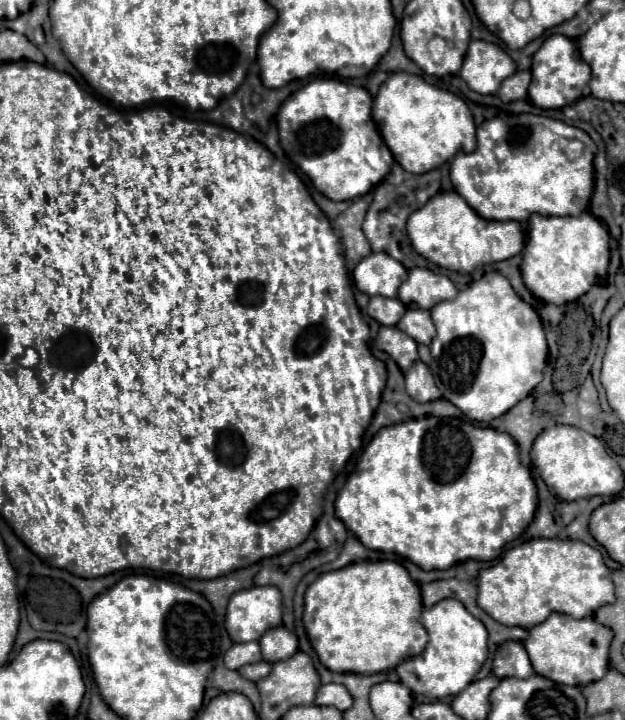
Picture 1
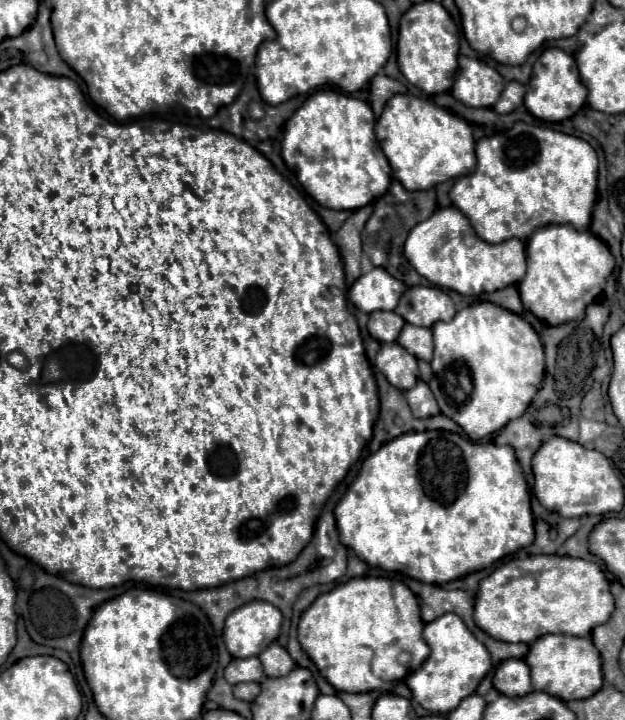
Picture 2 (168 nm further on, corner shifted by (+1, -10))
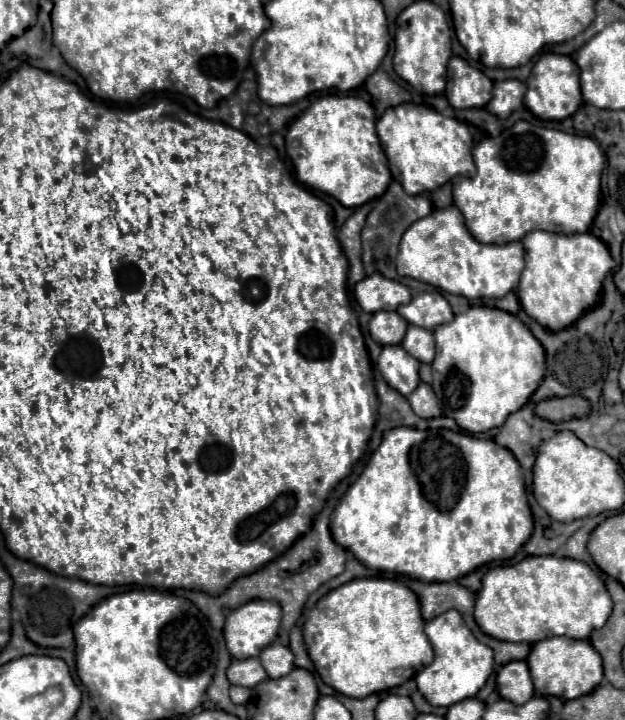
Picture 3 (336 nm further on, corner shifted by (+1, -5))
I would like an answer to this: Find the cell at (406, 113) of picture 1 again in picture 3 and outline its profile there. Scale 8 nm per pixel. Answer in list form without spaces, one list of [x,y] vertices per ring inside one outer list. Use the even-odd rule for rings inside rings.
[[[399,104],[387,108],[377,120],[377,136],[381,148],[389,160],[389,170],[393,180],[397,180],[407,194],[431,192],[455,176],[475,174],[475,164],[471,156],[473,136],[465,122],[439,114],[431,106],[423,104]]]

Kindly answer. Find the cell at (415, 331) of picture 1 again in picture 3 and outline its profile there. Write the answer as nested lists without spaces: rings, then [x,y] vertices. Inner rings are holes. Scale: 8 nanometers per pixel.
[[[409,326],[401,346],[423,364],[431,364],[435,358],[435,340],[433,340],[431,330],[425,330],[419,326]]]

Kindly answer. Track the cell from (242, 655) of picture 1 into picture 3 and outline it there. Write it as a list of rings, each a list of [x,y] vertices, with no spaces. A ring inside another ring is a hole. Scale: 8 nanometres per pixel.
[[[247,658],[247,660],[233,660],[227,678],[235,686],[245,686],[245,688],[255,688],[259,682],[267,680],[267,672],[263,670],[261,662],[257,658]]]

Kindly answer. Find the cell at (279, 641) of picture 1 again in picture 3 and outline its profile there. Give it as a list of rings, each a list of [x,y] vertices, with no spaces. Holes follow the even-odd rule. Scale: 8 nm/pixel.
[[[275,642],[267,650],[263,650],[259,660],[263,662],[263,668],[267,670],[269,678],[281,678],[295,668],[293,652],[287,646],[281,646],[279,642]]]

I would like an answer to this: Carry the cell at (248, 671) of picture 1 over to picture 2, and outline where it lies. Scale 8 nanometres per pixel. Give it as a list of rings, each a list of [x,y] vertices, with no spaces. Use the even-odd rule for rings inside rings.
[[[237,683],[233,687],[233,695],[237,699],[251,701],[251,699],[255,699],[255,695],[259,695],[259,683]]]

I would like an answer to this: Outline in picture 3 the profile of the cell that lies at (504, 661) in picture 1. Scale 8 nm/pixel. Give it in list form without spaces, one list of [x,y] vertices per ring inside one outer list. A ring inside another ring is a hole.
[[[509,662],[497,672],[497,690],[501,698],[509,702],[523,704],[535,696],[533,680],[527,668],[527,662]]]

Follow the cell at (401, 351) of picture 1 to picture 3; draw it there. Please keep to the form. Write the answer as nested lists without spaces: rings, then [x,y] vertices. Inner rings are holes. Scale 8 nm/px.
[[[383,346],[377,360],[385,382],[403,396],[409,396],[419,386],[419,362],[411,358],[401,346]]]

